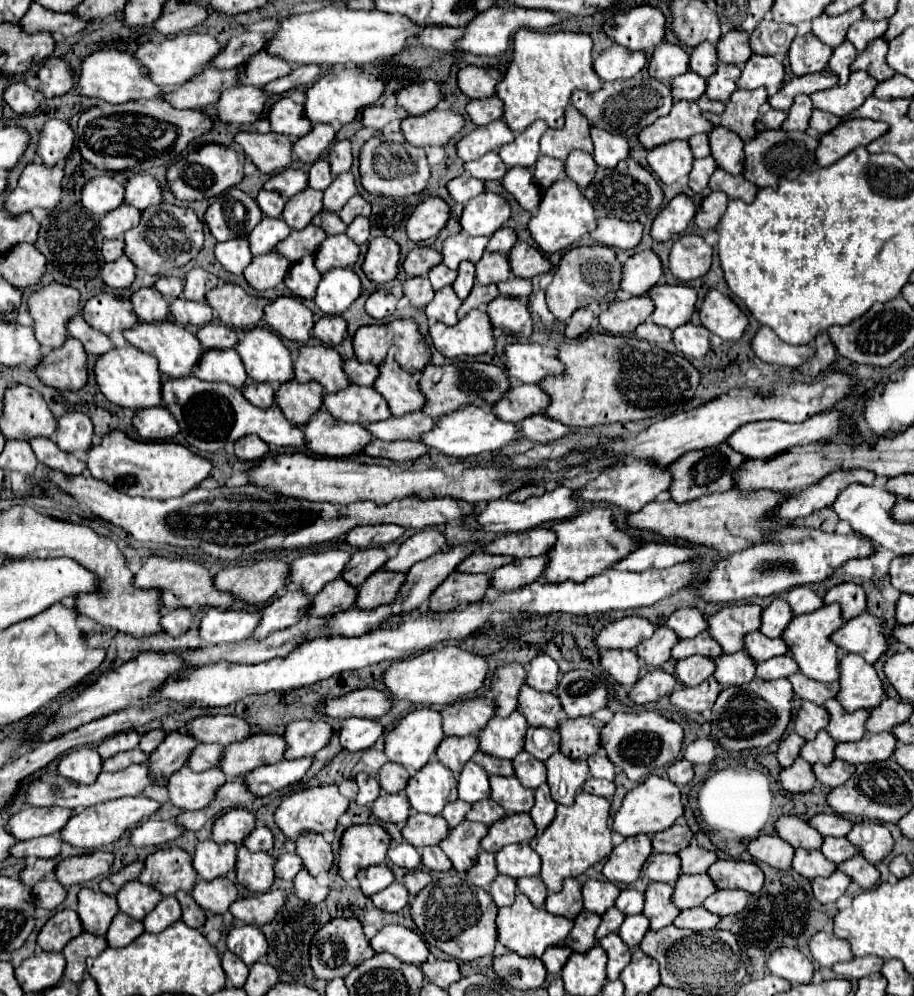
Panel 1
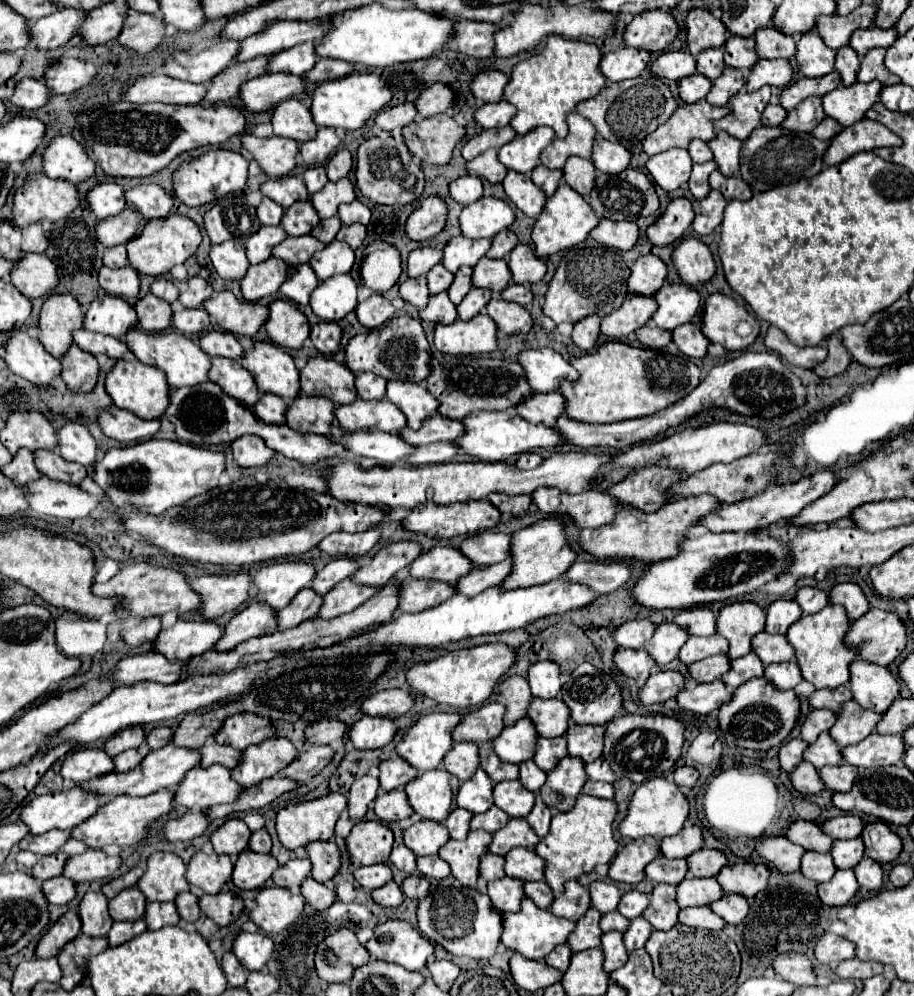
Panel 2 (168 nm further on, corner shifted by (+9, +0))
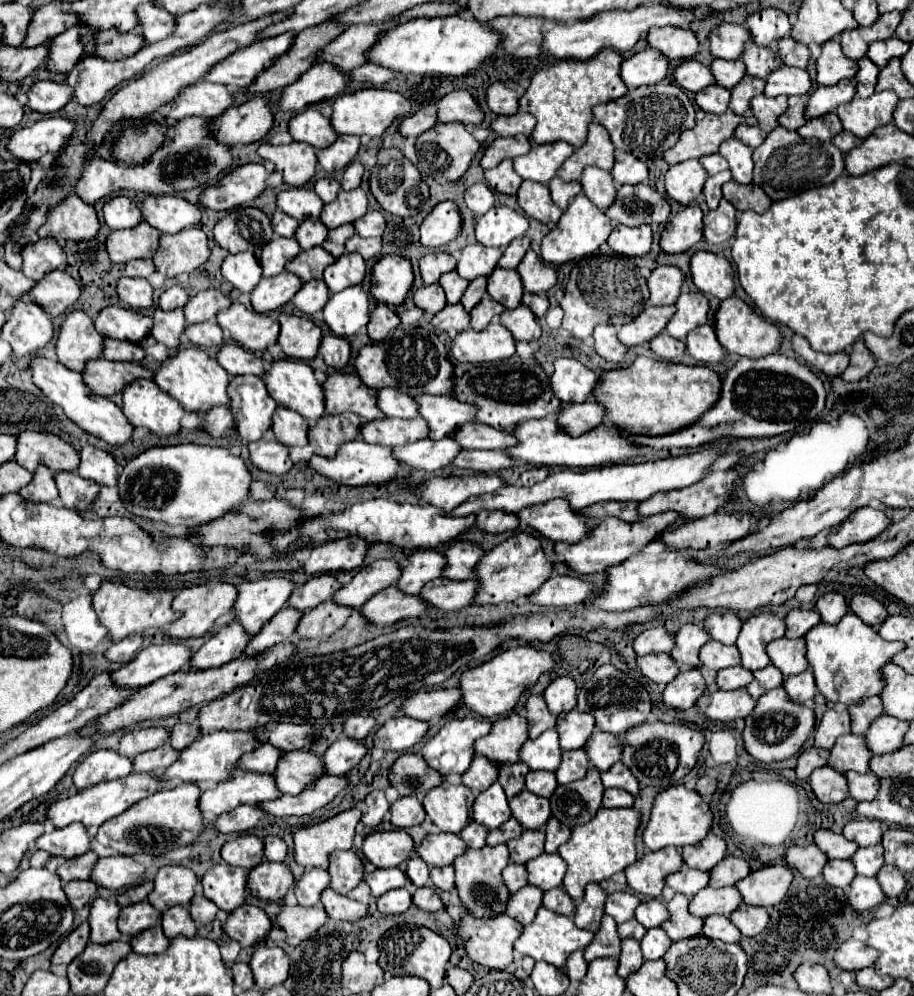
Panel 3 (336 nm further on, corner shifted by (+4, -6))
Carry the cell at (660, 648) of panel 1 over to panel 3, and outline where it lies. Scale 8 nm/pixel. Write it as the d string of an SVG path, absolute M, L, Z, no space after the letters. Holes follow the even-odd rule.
M684 624L676 634L676 646L672 648L672 658L678 664L686 664L692 668L702 668L702 662L698 658L700 648L712 640L712 636L698 624Z

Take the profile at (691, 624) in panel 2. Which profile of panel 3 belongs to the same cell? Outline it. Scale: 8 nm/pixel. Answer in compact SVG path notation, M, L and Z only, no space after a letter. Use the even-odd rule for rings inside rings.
M724 612L724 614L710 614L704 622L704 628L712 634L714 640L720 640L724 644L734 644L740 628L742 628L742 620L732 614L732 612Z

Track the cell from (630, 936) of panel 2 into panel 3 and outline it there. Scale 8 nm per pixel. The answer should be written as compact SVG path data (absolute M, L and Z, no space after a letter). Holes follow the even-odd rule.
M650 928L646 932L646 936L640 940L640 944L642 944L642 952L644 952L646 960L658 960L666 954L672 940L668 938L668 934L662 928Z

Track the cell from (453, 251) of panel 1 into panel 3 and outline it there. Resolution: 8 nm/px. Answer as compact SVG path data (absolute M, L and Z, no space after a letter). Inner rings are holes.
M482 244L466 246L462 250L462 258L456 266L456 272L466 280L474 280L478 276L488 276L496 268L500 256L502 256L500 248L488 248Z

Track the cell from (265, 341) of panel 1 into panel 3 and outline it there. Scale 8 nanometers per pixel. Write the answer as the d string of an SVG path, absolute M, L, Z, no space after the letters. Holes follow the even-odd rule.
M276 360L264 374L268 394L284 408L290 408L306 420L324 416L324 390L314 378L314 370L298 360Z

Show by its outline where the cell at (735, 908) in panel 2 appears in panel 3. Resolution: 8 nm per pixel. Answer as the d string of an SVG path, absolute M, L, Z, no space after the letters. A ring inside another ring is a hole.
M742 904L736 912L732 912L730 920L734 922L734 926L736 926L744 936L756 936L756 934L760 934L760 932L768 926L770 914L768 914L766 908Z

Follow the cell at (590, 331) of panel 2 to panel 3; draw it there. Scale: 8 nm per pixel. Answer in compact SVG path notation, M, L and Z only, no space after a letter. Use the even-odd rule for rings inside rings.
M604 324L604 326L596 326L594 330L594 348L596 352L608 360L608 362L622 362L628 348L618 340L616 336L616 328L612 324Z

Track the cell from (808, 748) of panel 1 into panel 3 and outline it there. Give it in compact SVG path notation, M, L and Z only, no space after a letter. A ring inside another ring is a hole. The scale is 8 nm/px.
M846 734L846 736L840 736L836 746L830 750L828 766L832 766L838 772L856 770L864 774L864 772L870 772L870 766L868 766L870 758L872 758L872 752L866 746L866 738L856 734Z

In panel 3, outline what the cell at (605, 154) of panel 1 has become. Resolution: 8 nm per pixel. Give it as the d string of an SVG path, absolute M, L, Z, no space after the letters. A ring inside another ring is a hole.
M626 152L616 154L616 164L614 164L612 176L618 186L644 184L644 182L648 182L648 174L650 174L648 166L642 160L638 160L636 156L626 154Z

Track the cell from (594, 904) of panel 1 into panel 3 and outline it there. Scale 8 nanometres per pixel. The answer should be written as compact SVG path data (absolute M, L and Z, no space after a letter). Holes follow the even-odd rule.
M616 892L616 894L610 894L606 900L606 914L612 916L618 924L622 924L634 918L636 904L640 904L640 900L632 892Z

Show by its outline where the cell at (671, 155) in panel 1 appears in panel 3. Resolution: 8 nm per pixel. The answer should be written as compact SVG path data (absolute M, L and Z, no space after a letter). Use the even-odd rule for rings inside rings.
M686 160L666 172L666 192L672 200L688 206L702 194L706 178L708 174L698 160Z

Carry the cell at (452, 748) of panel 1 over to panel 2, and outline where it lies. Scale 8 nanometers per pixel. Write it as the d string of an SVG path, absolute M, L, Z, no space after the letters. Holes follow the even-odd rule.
M455 742L451 746L451 752L443 758L443 766L447 772L457 776L461 782L469 780L475 774L475 768L479 768L477 746Z

